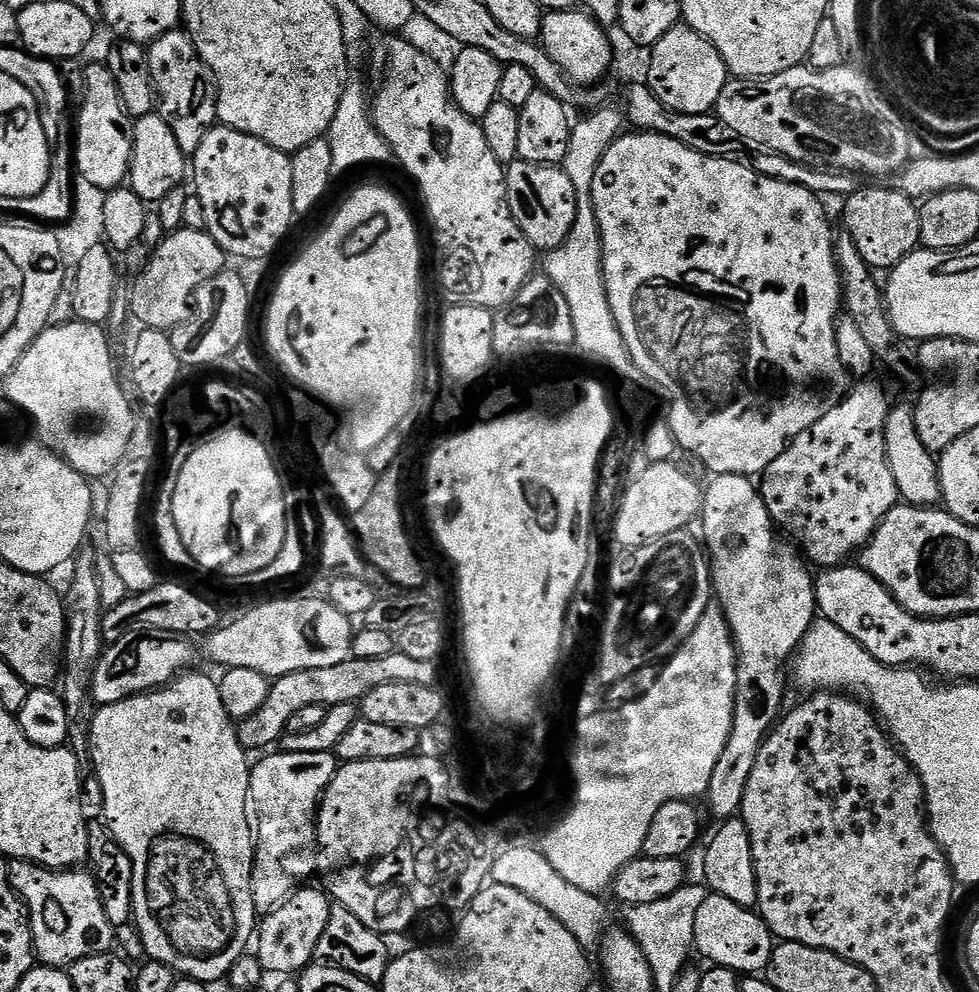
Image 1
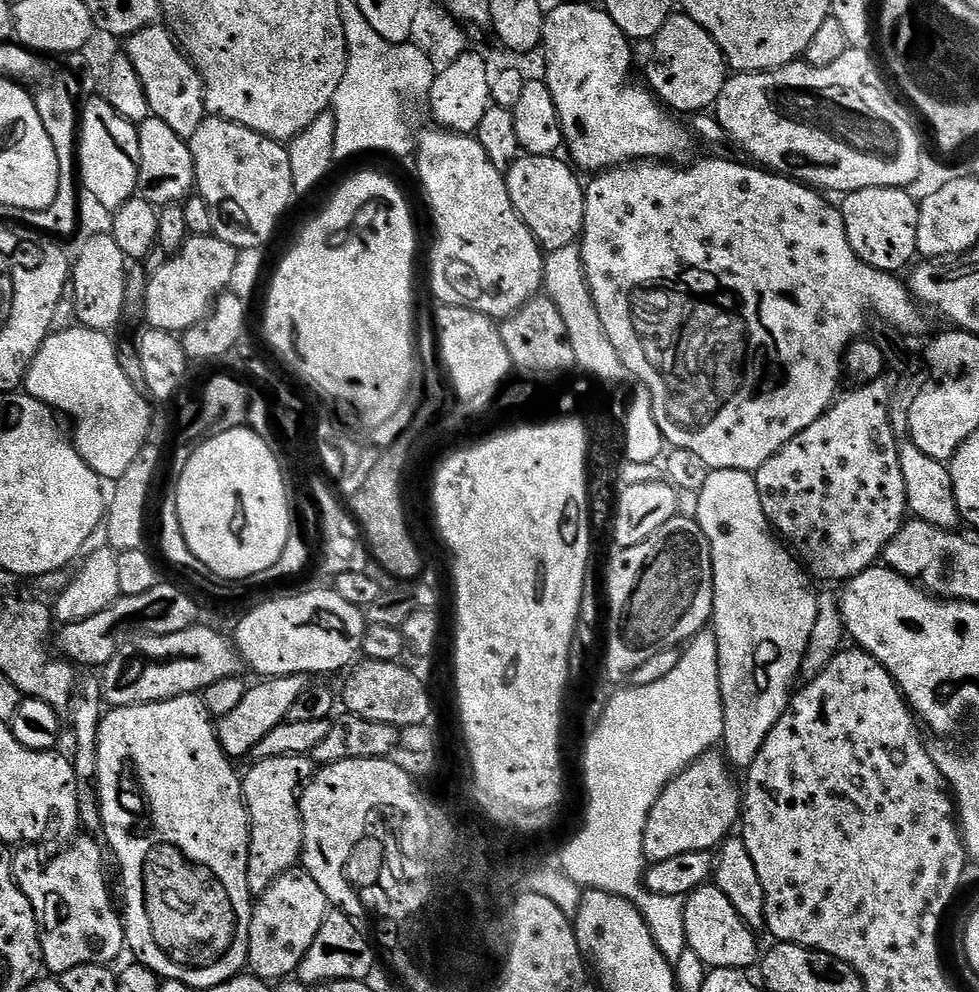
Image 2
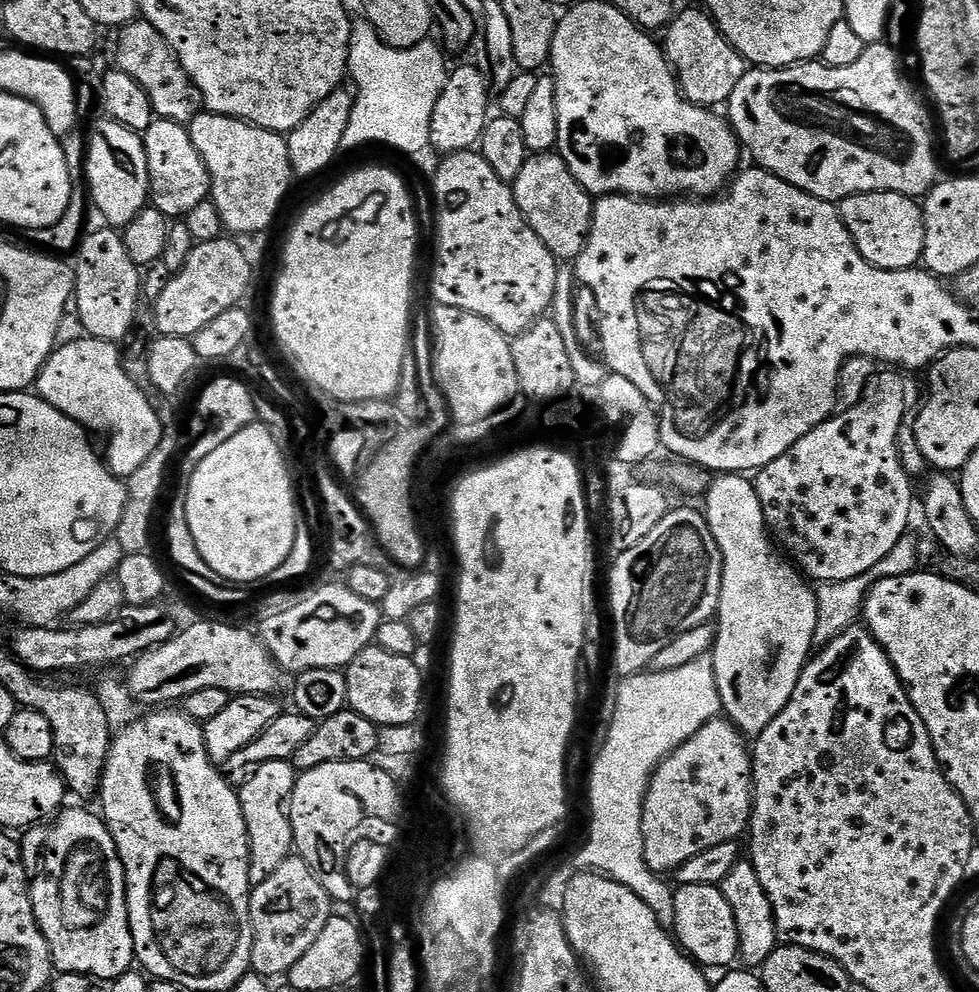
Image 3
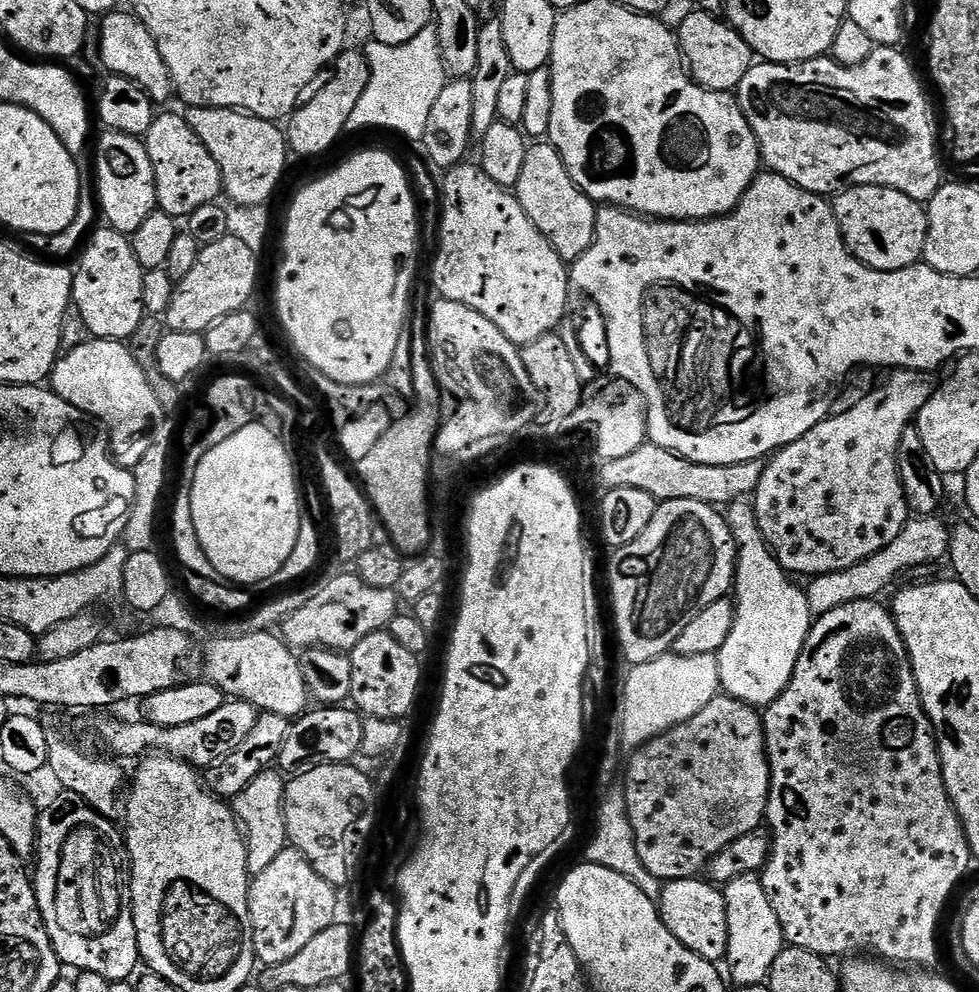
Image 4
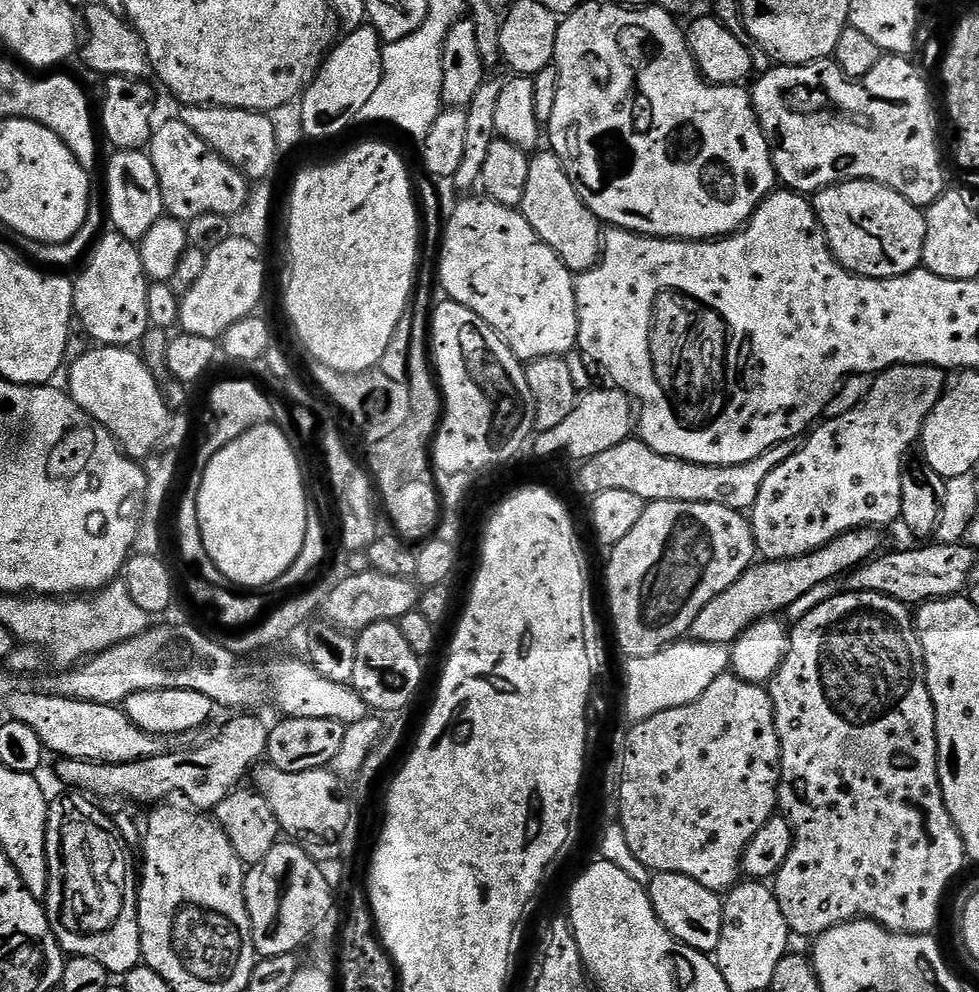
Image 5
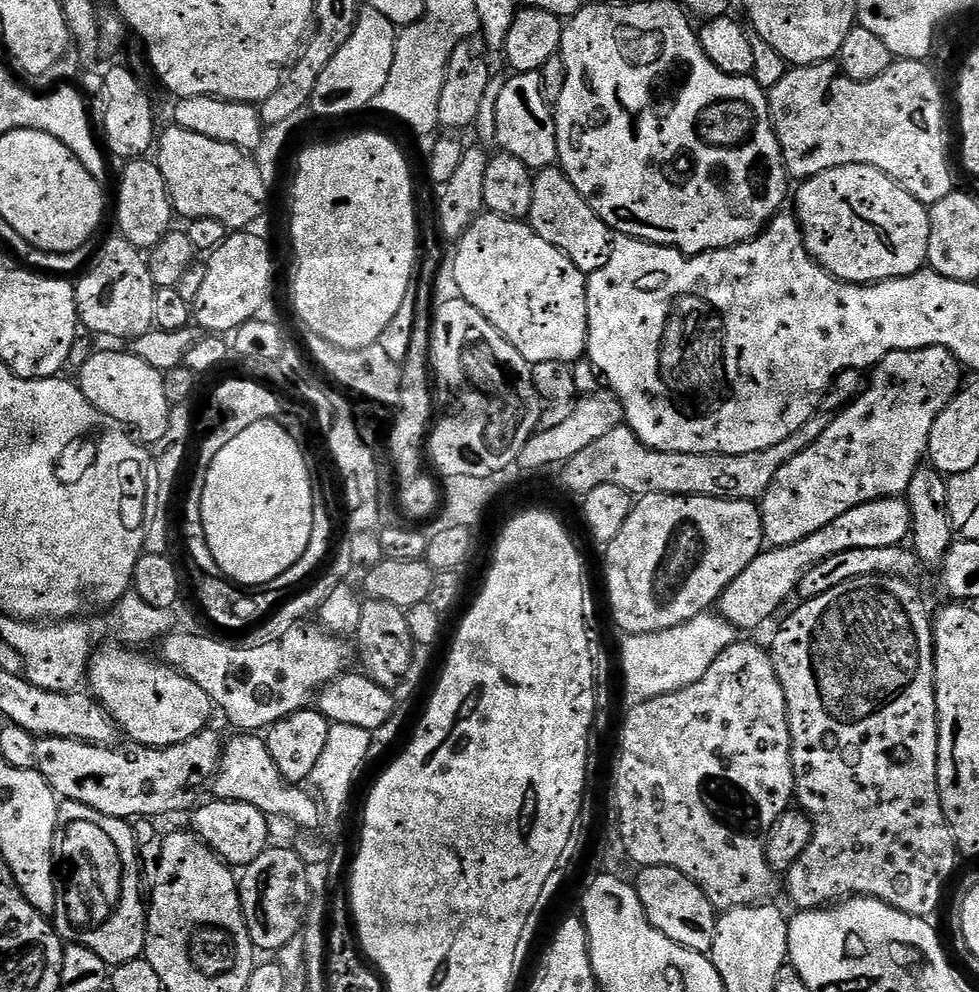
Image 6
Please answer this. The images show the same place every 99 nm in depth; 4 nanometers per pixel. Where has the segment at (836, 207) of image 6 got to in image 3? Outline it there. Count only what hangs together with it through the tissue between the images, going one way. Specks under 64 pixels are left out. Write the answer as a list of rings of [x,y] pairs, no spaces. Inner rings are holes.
[[[863,192],[839,201],[840,217],[850,230],[862,258],[882,270],[906,270],[921,263],[924,254],[924,214],[911,196],[893,192]]]

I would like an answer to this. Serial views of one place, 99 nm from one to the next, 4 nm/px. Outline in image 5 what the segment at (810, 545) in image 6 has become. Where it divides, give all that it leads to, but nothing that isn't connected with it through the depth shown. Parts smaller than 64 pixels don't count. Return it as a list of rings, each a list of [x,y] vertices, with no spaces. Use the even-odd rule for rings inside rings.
[[[855,528],[805,556],[753,563],[740,575],[738,582],[722,590],[718,598],[706,602],[702,614],[694,618],[691,639],[711,644],[735,644],[736,639],[752,624],[775,617],[780,611],[783,613],[792,602],[809,593],[814,586],[835,581],[835,576],[843,577],[853,568],[859,568],[873,559],[881,551],[880,535],[882,532],[878,528]]]

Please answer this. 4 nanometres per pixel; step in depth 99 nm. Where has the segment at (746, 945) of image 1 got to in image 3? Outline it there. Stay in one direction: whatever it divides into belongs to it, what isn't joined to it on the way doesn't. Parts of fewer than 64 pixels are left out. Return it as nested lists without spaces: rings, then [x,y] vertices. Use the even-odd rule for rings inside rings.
[[[679,886],[674,892],[674,936],[681,949],[691,956],[697,964],[708,968],[727,969],[737,963],[740,954],[740,939],[738,938],[738,926],[734,922],[734,910],[730,902],[720,893],[717,886]]]

